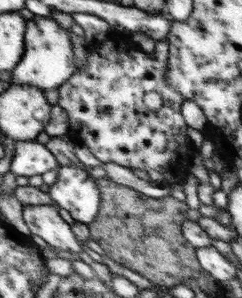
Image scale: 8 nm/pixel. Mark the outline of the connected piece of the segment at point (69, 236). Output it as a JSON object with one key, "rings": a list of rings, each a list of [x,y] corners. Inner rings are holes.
{"rings":[[[23,206],[23,216],[32,234],[54,248],[72,253],[83,252],[70,224],[58,214],[55,206]]]}

